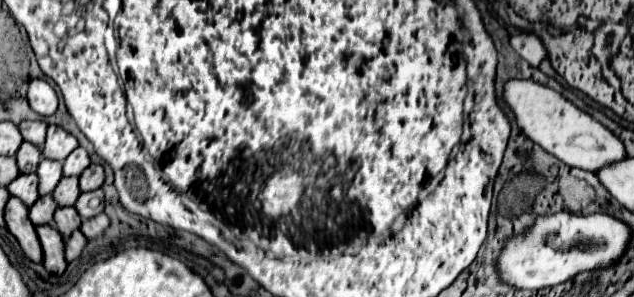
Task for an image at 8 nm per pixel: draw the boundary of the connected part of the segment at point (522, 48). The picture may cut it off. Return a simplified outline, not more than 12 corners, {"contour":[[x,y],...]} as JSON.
{"contour":[[535,33],[511,37],[511,47],[539,67],[547,49]]}

